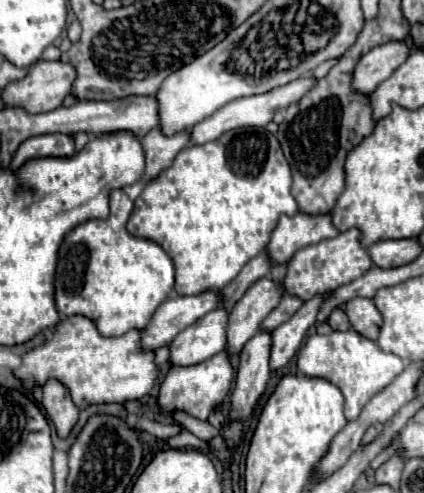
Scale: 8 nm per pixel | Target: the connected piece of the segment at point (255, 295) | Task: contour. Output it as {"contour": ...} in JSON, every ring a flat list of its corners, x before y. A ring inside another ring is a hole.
{"contour":[[260,278,248,288,248,292,236,302,228,316,226,352,230,356,242,352,244,344,260,330,262,320,280,302,282,296,282,284,276,284,270,278]]}

